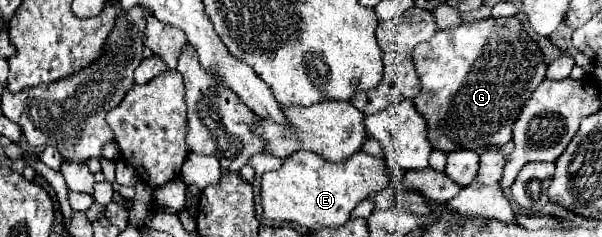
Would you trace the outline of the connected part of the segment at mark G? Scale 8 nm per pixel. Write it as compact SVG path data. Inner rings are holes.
M515 16L483 18L439 30L429 42L417 44L413 62L421 78L421 92L413 102L431 124L431 146L443 152L507 144L523 104L547 72L543 52Z

